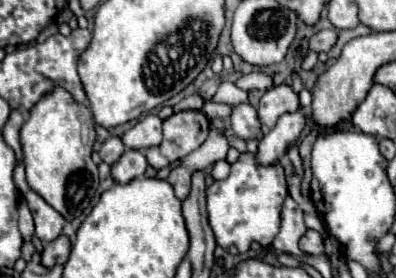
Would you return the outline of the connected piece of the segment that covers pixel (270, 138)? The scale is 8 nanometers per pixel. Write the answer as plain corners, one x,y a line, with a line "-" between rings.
302,109
294,113
284,113
276,127
264,135
258,145
258,161
264,165
278,163
278,159
298,141
300,133
306,127
306,115

